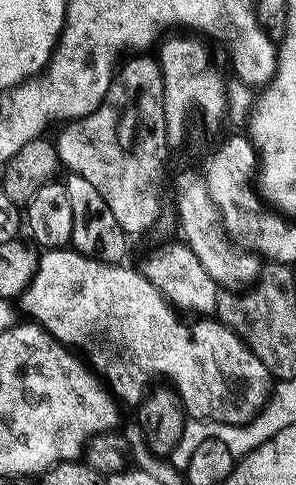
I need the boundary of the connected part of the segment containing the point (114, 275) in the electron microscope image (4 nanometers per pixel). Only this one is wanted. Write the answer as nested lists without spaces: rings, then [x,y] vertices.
[[[69,246],[50,248],[40,253],[35,274],[21,293],[19,302],[25,306],[30,321],[40,324],[60,344],[84,353],[113,394],[130,406],[141,403],[150,387],[149,376],[158,373],[170,379],[168,381],[180,394],[185,411],[192,419],[246,424],[256,418],[275,387],[267,366],[263,366],[250,348],[216,318],[200,319],[199,324],[189,329],[173,305],[145,277],[144,271],[125,267],[124,263],[105,264]]]

